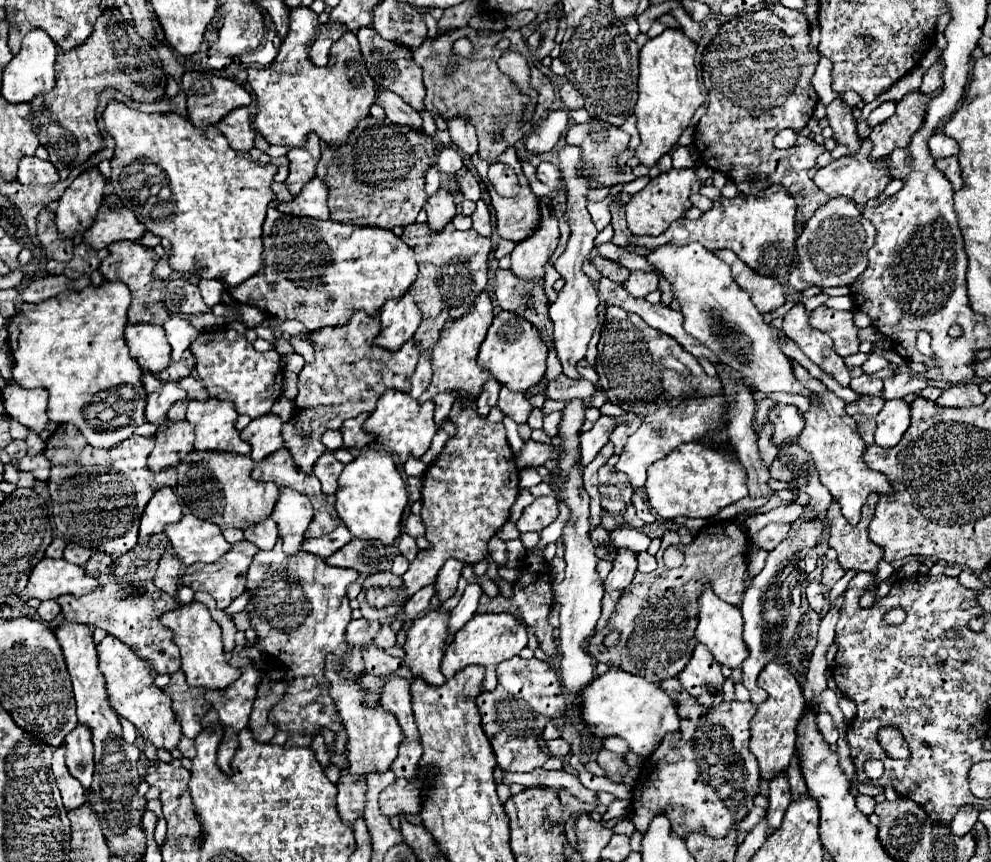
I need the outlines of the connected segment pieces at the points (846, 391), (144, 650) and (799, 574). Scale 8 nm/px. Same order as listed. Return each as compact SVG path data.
M824 372L824 376L822 376L822 382L824 382L836 396L840 396L846 404L848 404L848 402L856 402L856 400L862 398L862 394L854 392L850 386L840 386L840 384L838 384L830 374L826 374L826 372Z
M154 534L148 544L136 544L130 552L118 556L116 560L112 560L104 552L94 552L84 564L84 572L96 578L100 582L100 588L82 598L60 596L56 602L60 604L62 614L68 622L106 630L110 636L136 650L138 658L150 662L156 674L170 676L180 670L180 654L176 644L172 644L172 632L160 624L160 614L174 610L174 606L168 606L168 596L164 596L152 582L166 544L166 534Z
M800 516L796 522L792 522L792 530L788 532L788 536L768 554L766 568L752 580L752 584L744 592L740 604L744 614L744 642L752 656L748 656L746 662L742 664L742 674L744 674L742 684L750 690L754 704L762 704L768 698L768 694L764 694L764 690L756 684L756 676L766 664L764 660L774 660L774 656L782 660L786 652L792 648L794 638L800 630L802 590L808 580L804 572L804 556L808 554L810 548L818 544L818 538L826 528L828 524L822 516L810 520Z

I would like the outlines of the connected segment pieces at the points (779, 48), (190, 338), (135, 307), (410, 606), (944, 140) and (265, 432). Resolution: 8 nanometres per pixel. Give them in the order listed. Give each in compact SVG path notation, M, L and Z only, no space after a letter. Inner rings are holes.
M770 4L764 10L750 12L750 14L738 14L730 18L726 24L720 26L716 36L710 40L710 44L702 52L702 76L704 76L704 86L708 92L708 110L706 116L700 118L694 134L694 146L702 158L702 162L726 174L738 188L742 186L742 194L758 194L764 188L772 184L780 184L792 194L792 198L798 204L798 214L796 222L806 224L812 214L826 204L830 198L816 188L816 184L810 180L808 170L816 166L816 158L824 152L824 146L816 144L810 138L804 138L800 134L802 128L806 128L808 120L812 118L814 106L818 102L818 94L814 86L810 84L810 78L816 72L820 54L810 48L810 22L808 18L798 12L790 10L782 4ZM792 128L798 134L798 140L792 148L788 150L778 150L772 144L772 138L784 130ZM748 174L758 176L758 184L750 186L746 182Z
M172 316L166 324L164 324L168 342L172 346L172 360L180 360L182 352L190 348L190 344L194 342L194 338L200 334L196 328L190 326L186 316Z
M114 242L108 250L110 250L110 256L102 260L100 274L108 282L124 282L130 288L130 292L132 292L132 306L130 306L130 312L128 312L128 316L130 316L128 322L130 324L134 324L134 322L164 324L170 318L170 314L166 312L164 302L162 302L164 282L156 280L152 276L154 266L160 260L160 256L152 248L146 248L146 246L138 244L138 242Z
M430 584L430 586L424 586L422 590L418 590L418 594L414 594L408 602L406 602L406 606L404 606L404 610L406 610L406 618L408 618L408 622L404 624L404 628L398 632L398 646L404 646L404 638L406 638L406 632L408 632L408 628L412 626L412 620L414 618L418 618L418 616L422 616L428 608L430 608L430 598L436 594L436 588L434 588L434 584Z
M940 132L940 134L934 134L928 140L928 148L930 148L930 154L934 158L950 158L950 156L956 156L958 154L958 148L960 146L952 138L948 138L948 136L944 136Z
M264 414L260 418L254 418L242 432L240 438L252 446L250 458L254 462L264 460L272 452L280 450L284 446L282 440L282 420L274 414Z

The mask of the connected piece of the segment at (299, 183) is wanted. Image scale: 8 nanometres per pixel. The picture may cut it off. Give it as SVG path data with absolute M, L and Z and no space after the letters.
M316 134L308 136L308 144L304 148L292 148L288 152L290 160L290 176L286 178L286 188L290 194L298 196L302 186L314 176L316 164L320 160L320 140Z

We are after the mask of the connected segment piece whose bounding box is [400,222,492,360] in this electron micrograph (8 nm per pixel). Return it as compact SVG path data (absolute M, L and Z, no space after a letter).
M410 224L404 226L404 234L400 236L416 254L416 262L420 266L418 280L410 286L410 294L416 300L422 324L414 334L414 344L420 352L432 358L432 346L440 340L440 332L444 330L448 320L462 318L470 306L476 302L476 294L486 290L488 282L488 254L492 250L492 240L478 236L476 230L456 230L448 224L442 232L432 232L428 224Z

